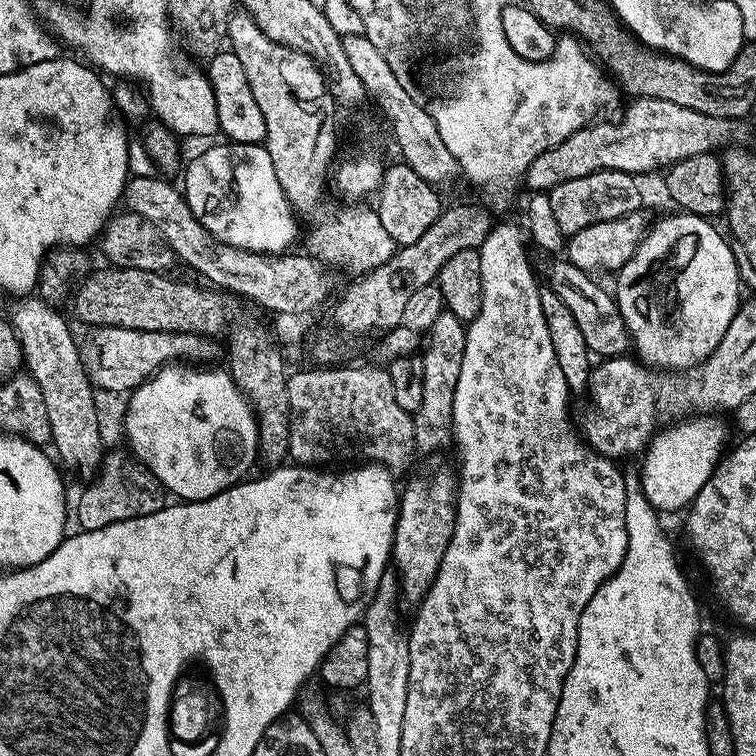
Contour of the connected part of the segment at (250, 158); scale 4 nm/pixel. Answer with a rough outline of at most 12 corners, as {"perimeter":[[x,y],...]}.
{"perimeter":[[263,144],[206,149],[183,173],[222,244],[287,253],[298,217]]}

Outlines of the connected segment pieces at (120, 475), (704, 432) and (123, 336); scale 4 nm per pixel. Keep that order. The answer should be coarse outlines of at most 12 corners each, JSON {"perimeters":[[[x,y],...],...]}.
{"perimeters":[[[125,452],[105,455],[74,504],[83,531],[165,508],[164,485]],[[716,414],[661,427],[638,465],[650,506],[687,509],[722,459]],[[100,326],[80,357],[93,389],[131,393],[165,364],[216,356],[192,332]]]}

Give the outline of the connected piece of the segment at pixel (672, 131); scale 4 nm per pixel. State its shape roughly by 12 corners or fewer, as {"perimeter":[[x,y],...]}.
{"perimeter":[[649,96],[538,154],[533,193],[747,145],[740,118]]}

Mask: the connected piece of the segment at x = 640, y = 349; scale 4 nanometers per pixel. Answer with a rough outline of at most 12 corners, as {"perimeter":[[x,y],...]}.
{"perimeter":[[676,210],[615,277],[635,355],[704,363],[742,303],[711,219]]}

